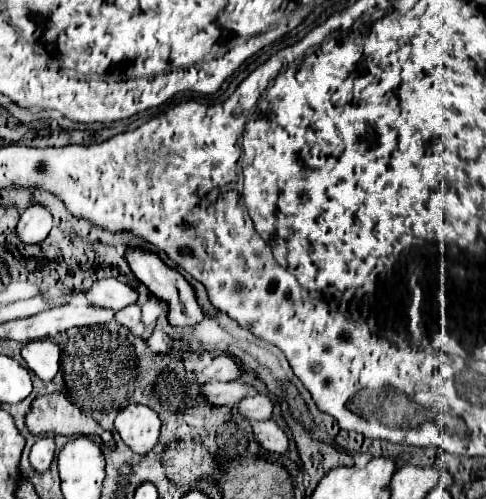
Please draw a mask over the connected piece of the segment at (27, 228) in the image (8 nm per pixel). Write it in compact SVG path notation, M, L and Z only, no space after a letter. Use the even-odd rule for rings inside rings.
M33 202L33 204L21 214L21 220L19 220L19 224L17 224L17 236L19 236L19 240L25 242L25 244L37 244L37 242L41 242L43 238L47 238L51 226L53 226L53 216L51 216L51 212L49 212L45 206Z

